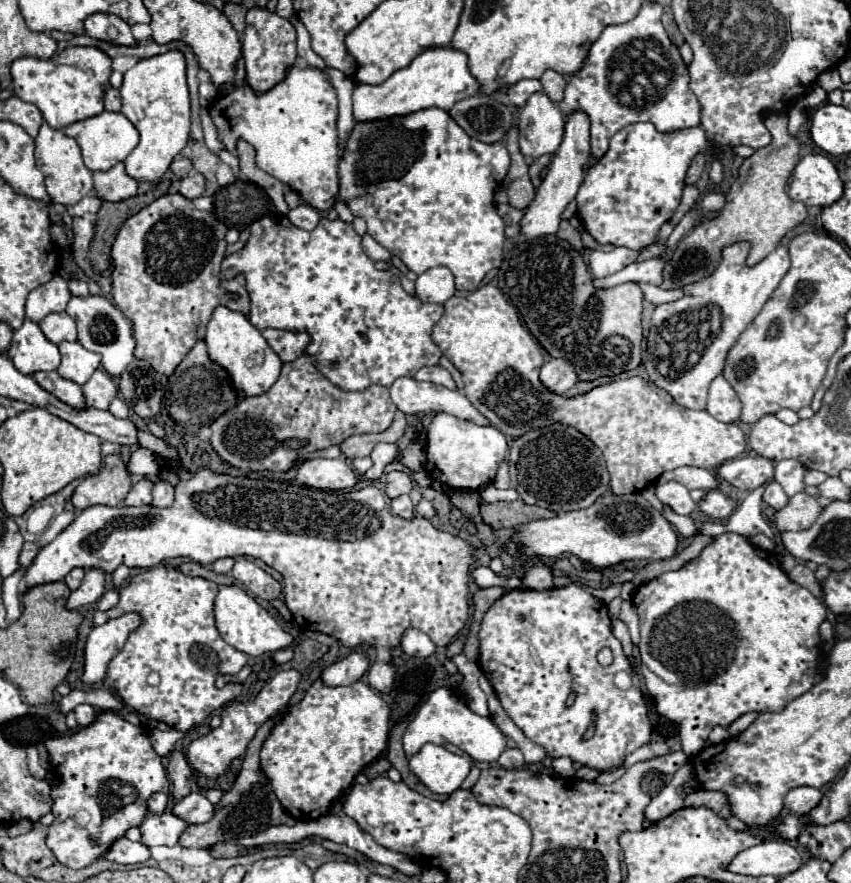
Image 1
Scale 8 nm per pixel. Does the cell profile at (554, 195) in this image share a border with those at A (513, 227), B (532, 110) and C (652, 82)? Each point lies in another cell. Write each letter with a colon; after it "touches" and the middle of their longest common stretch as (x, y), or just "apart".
A: touches (519, 223)
B: touches (562, 135)
C: touches (589, 123)

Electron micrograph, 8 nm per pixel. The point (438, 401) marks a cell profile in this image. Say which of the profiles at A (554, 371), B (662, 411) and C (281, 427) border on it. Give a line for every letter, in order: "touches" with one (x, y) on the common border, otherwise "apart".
A: apart
B: touches (475, 407)
C: touches (390, 399)

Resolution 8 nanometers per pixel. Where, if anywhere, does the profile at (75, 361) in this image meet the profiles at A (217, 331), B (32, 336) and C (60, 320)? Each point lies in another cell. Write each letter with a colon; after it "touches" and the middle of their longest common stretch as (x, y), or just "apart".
A: apart
B: touches (60, 357)
C: touches (67, 340)

